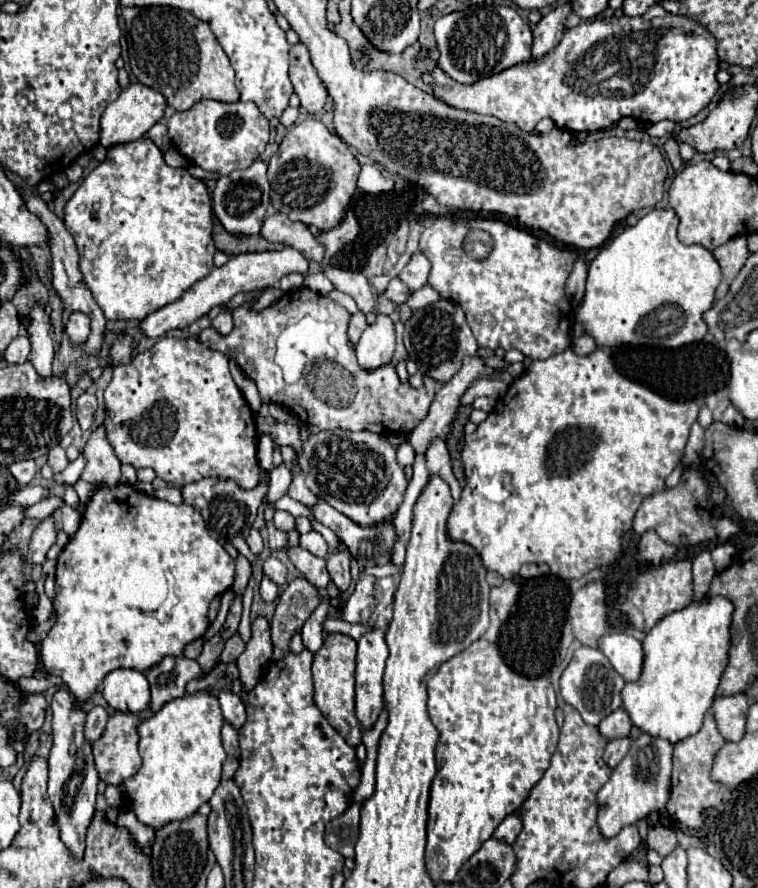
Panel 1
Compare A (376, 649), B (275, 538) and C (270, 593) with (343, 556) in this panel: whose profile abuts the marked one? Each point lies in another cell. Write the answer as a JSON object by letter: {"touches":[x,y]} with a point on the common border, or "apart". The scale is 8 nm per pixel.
{"A":"apart","B":"apart","C":"apart"}

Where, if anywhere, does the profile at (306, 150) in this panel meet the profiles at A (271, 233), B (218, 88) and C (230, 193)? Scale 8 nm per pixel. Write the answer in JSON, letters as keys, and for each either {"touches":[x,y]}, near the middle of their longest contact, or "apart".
{"A":{"touches":[290,218]},"B":"apart","C":{"touches":[269,186]}}

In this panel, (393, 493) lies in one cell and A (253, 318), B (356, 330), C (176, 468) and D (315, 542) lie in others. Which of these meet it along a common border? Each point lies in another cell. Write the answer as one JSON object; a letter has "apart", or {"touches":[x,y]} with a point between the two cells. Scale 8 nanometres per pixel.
{"A":{"touches":[363,429]},"B":"apart","C":{"touches":[255,423]},"D":"apart"}

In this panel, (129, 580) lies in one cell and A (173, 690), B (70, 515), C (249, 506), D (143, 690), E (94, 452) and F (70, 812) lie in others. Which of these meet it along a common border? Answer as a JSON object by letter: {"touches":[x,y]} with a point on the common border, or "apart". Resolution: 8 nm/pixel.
{"A":{"touches":[164,656]},"B":{"touches":[78,526]},"C":{"touches":[205,522]},"D":{"touches":[117,669]},"E":{"touches":[108,484]},"F":{"touches":[73,697]}}

